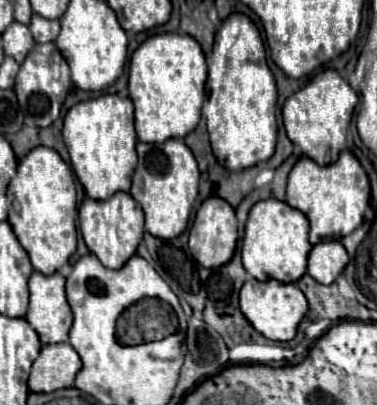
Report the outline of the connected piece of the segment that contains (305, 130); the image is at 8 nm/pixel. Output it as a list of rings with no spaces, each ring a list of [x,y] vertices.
[[[325,69],[317,73],[303,89],[287,97],[283,105],[283,125],[287,137],[317,165],[331,165],[345,149],[345,131],[351,123],[355,105],[357,93],[351,89],[351,85],[335,69]]]

